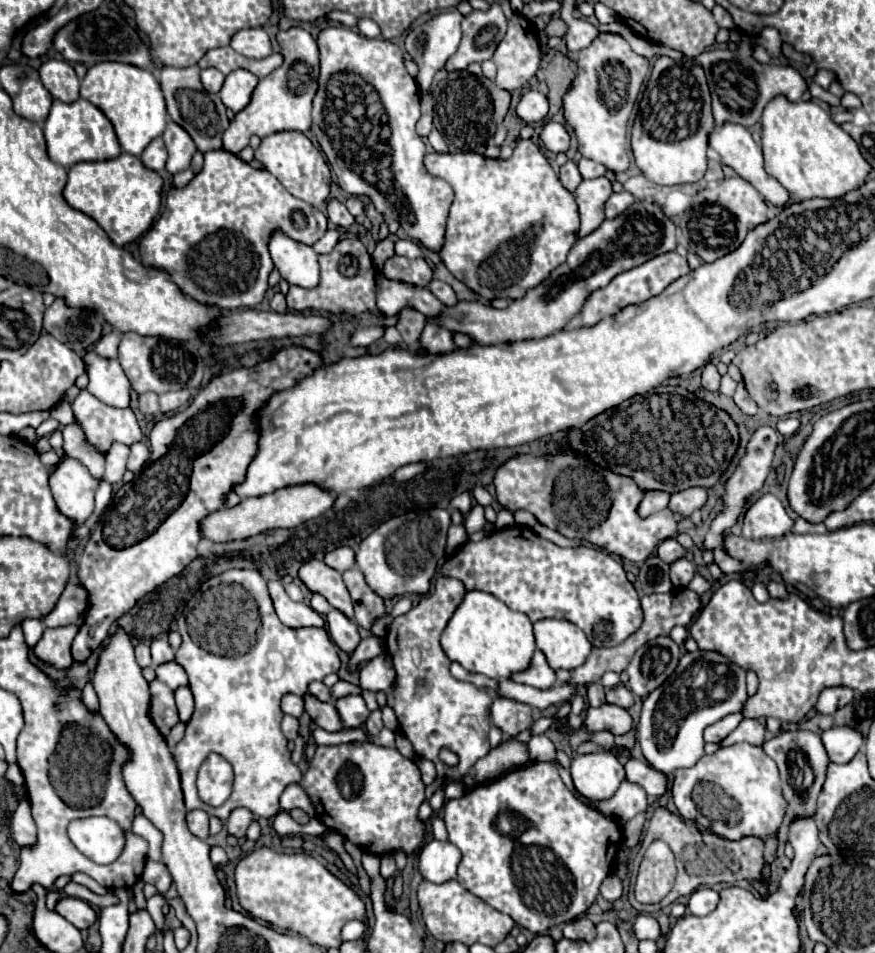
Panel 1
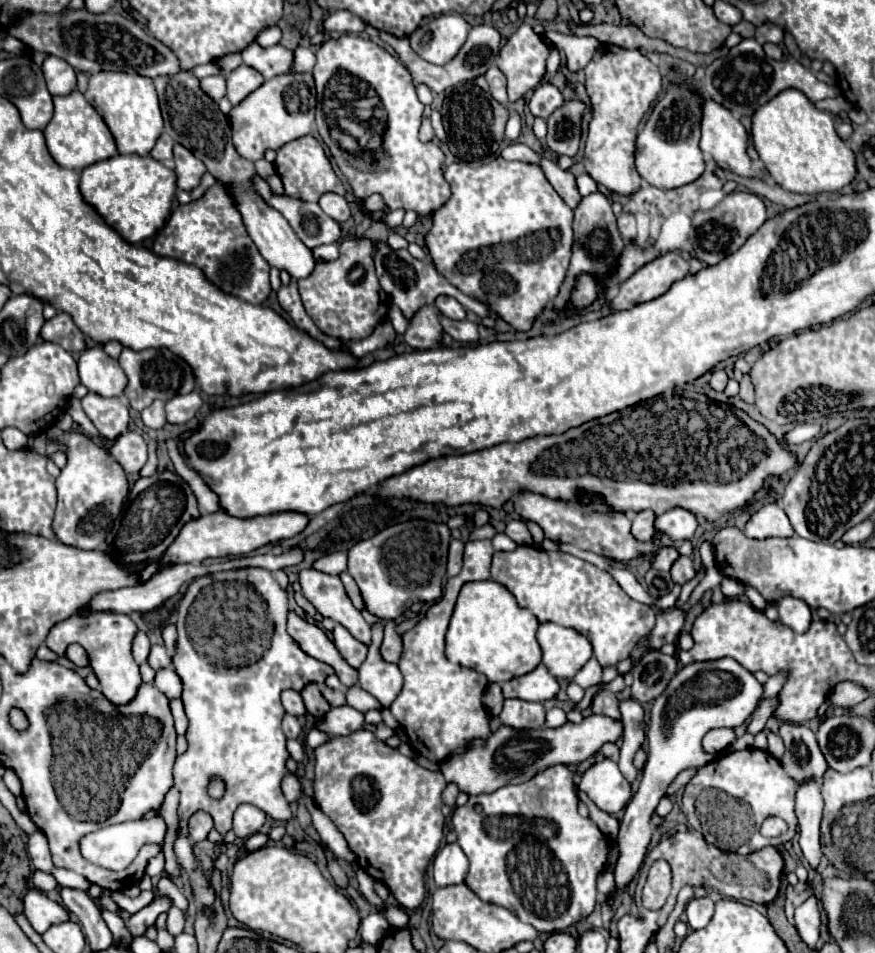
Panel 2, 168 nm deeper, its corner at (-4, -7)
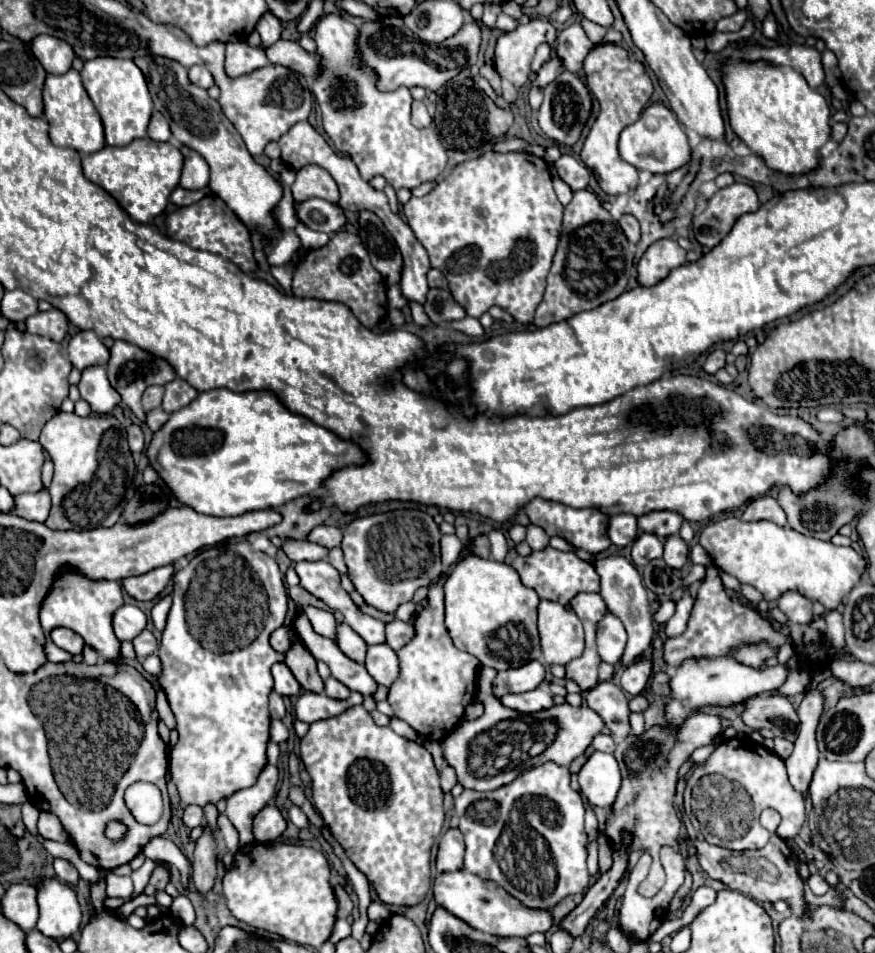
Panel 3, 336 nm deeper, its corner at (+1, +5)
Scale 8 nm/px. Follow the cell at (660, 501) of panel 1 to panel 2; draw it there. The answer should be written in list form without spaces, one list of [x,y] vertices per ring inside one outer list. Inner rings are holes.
[[[642,510],[632,514],[632,534],[638,540],[652,540],[656,514],[652,510]]]

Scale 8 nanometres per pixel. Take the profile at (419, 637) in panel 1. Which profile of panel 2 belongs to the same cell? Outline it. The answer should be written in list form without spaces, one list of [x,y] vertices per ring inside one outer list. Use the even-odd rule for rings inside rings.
[[[468,540],[464,548],[464,566],[458,576],[448,578],[444,586],[444,594],[436,600],[426,616],[406,634],[402,634],[402,656],[398,660],[398,668],[404,676],[404,688],[398,698],[392,702],[390,712],[398,720],[400,728],[408,736],[408,744],[412,750],[430,762],[444,762],[450,756],[464,754],[472,748],[474,740],[486,742],[492,734],[490,730],[490,714],[484,708],[482,694],[488,686],[486,676],[450,664],[444,656],[444,634],[448,630],[450,616],[456,606],[456,598],[466,582],[488,580],[490,578],[490,560],[494,548],[490,540]]]

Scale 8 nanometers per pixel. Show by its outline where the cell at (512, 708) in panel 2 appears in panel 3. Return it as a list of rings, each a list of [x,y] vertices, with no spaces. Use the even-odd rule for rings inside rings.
[[[535,688],[531,692],[523,692],[523,694],[507,694],[507,696],[501,698],[501,702],[507,708],[513,708],[517,712],[531,714],[531,712],[551,708],[553,706],[553,696],[543,688]]]

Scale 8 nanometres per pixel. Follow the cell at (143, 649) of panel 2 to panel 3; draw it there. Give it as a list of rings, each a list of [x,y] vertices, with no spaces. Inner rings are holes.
[[[123,604],[113,614],[113,632],[119,640],[133,640],[147,624],[145,614],[131,604]]]

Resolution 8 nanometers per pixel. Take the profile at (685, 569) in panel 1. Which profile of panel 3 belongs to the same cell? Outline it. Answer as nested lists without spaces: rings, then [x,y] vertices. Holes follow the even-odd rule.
[[[679,534],[669,536],[667,542],[665,542],[665,552],[663,552],[663,560],[667,562],[667,566],[679,570],[679,568],[685,566],[687,558],[689,558],[689,548],[681,540],[681,536]]]

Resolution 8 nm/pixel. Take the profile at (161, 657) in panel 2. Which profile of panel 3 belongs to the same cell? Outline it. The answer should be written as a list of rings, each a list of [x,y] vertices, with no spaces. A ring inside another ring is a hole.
[[[143,630],[141,634],[137,634],[133,638],[133,648],[135,648],[135,654],[139,660],[143,660],[145,656],[157,652],[157,640],[155,636],[149,632],[149,630]]]

